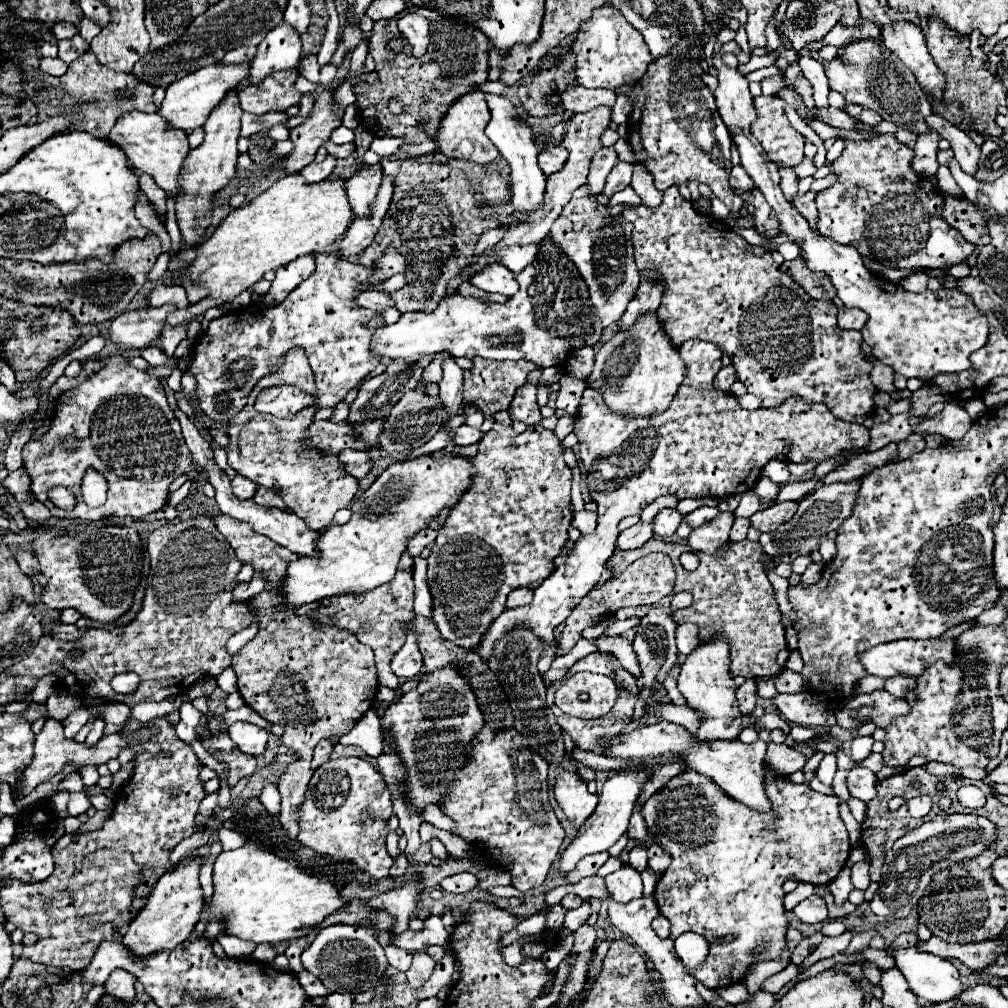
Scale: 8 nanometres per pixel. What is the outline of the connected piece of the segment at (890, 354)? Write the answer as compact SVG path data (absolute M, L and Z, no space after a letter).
M735 132L733 140L741 154L741 166L761 190L769 206L775 210L781 236L795 240L809 270L829 274L833 286L837 288L837 296L845 306L857 306L869 316L861 334L877 360L891 366L895 374L905 378L919 378L923 382L931 380L939 372L959 372L969 368L969 354L987 342L987 320L983 320L983 314L977 312L967 294L959 294L959 290L947 288L939 292L925 290L921 294L913 294L899 288L895 282L871 274L863 266L861 254L855 248L837 244L813 230L809 222L797 212L797 208L785 200L779 188L777 166L767 160L767 154L763 152L761 144L757 144L753 134Z

